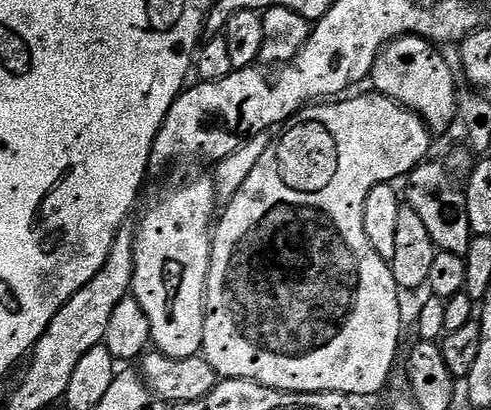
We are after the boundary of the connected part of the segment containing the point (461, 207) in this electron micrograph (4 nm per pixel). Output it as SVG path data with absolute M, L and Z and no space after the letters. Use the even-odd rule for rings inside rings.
M425 161L418 164L403 180L403 202L410 209L414 209L414 213L418 213L418 218L426 224L430 241L434 241L437 251L464 255L470 249L473 237L470 217L466 214L466 197L461 184L458 185L452 180L453 172L447 166L444 168L442 164L432 162Z

